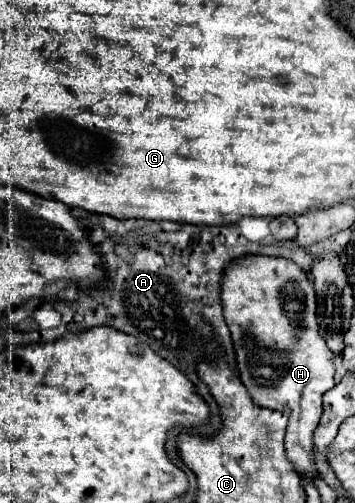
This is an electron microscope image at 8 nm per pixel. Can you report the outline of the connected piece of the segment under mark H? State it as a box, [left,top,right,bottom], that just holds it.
[221,255,335,479]

